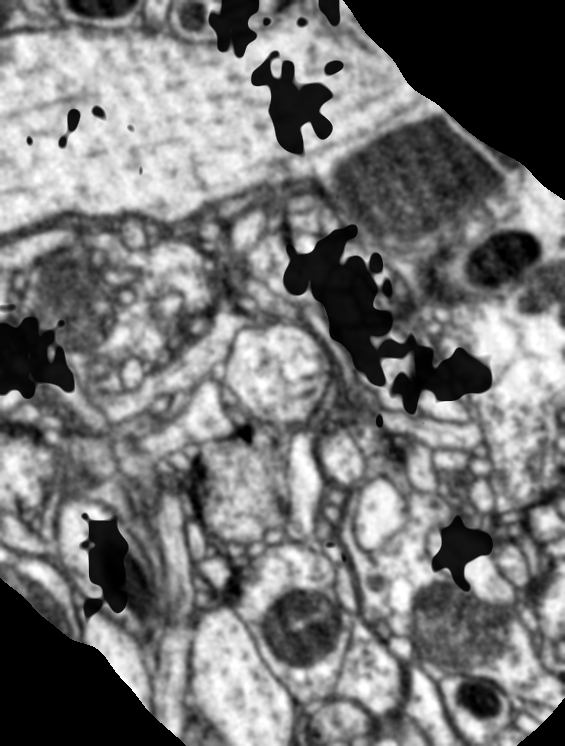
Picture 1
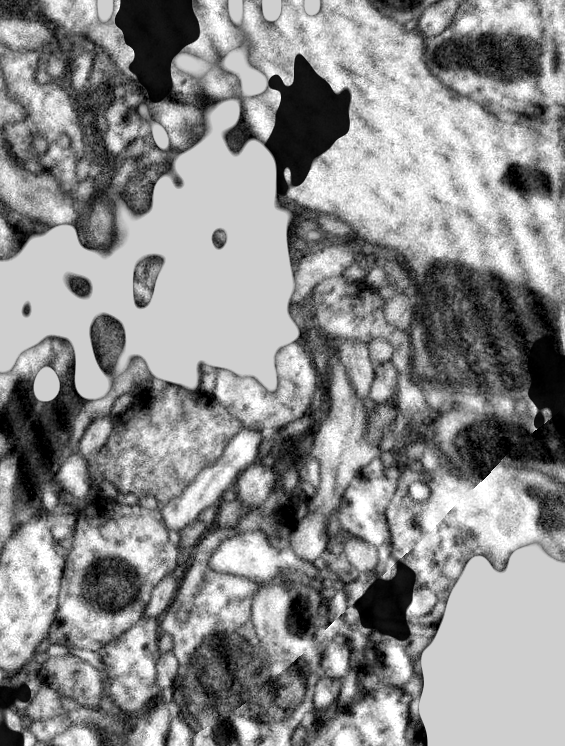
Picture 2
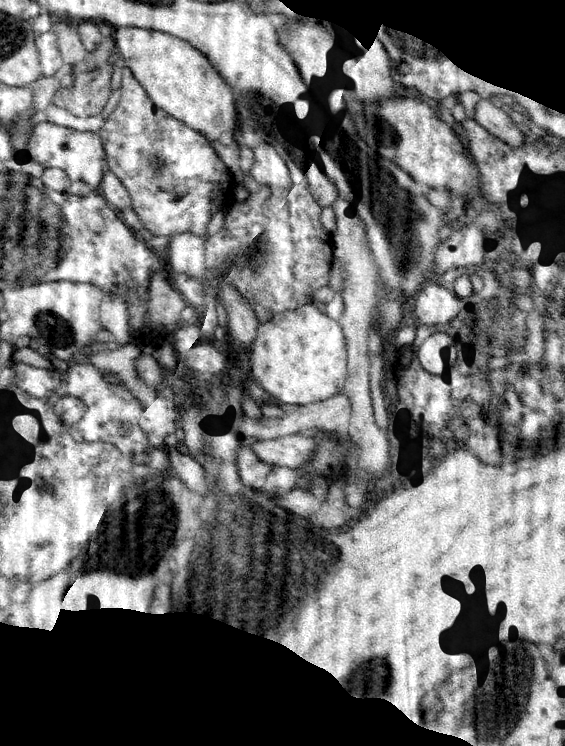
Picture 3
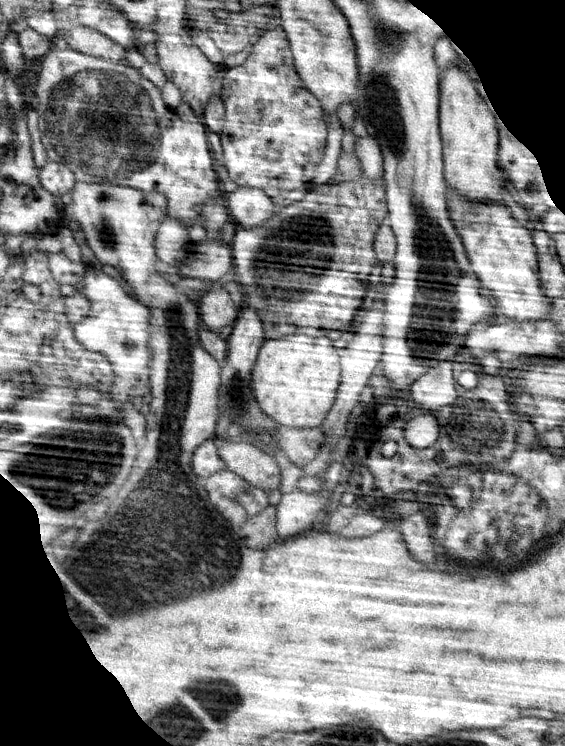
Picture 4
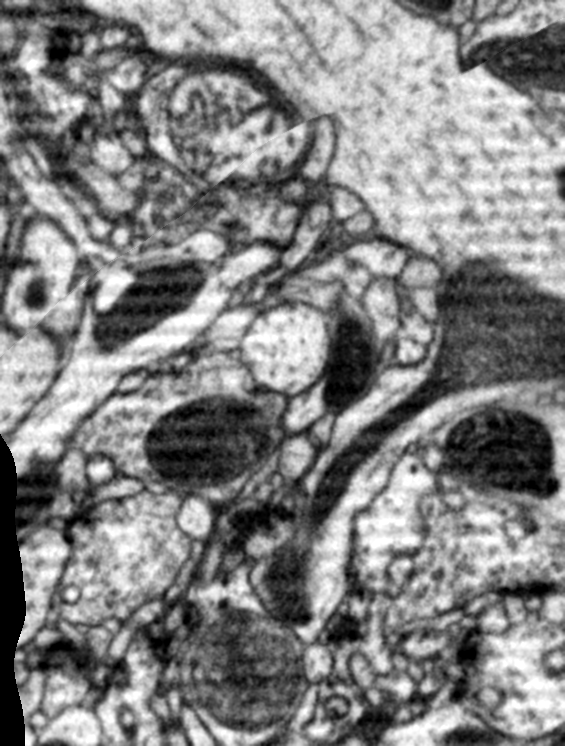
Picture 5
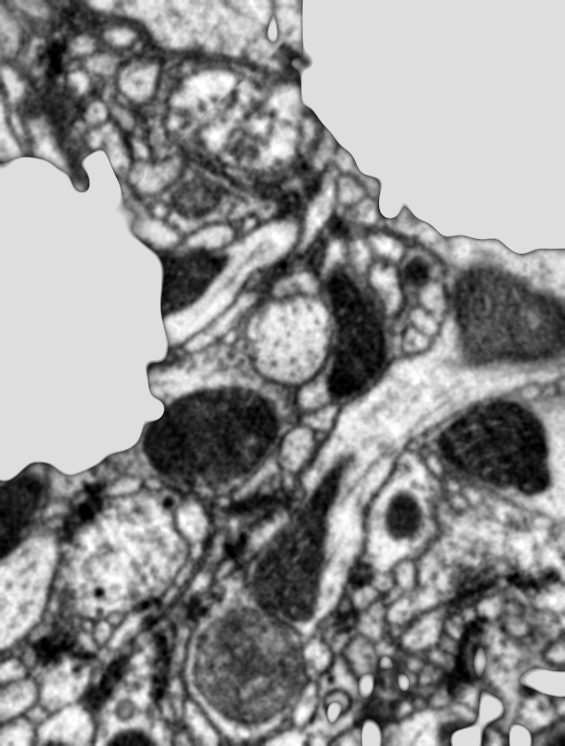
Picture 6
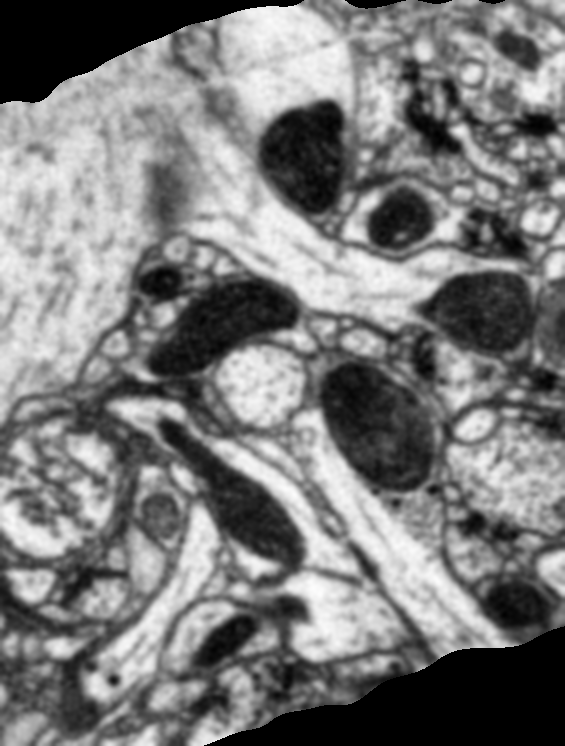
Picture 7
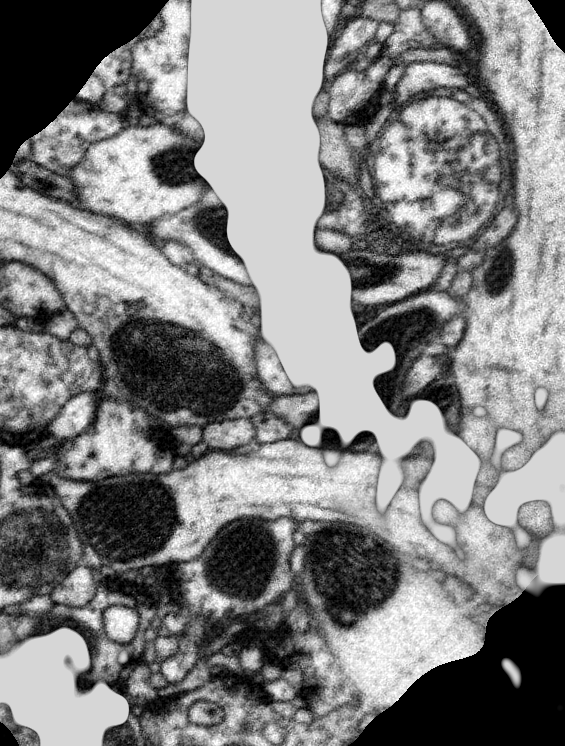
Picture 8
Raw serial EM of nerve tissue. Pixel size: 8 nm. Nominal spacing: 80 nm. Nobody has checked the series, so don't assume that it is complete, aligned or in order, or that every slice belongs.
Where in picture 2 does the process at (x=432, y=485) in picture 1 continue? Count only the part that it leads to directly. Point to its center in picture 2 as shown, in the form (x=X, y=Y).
(x=341, y=447)

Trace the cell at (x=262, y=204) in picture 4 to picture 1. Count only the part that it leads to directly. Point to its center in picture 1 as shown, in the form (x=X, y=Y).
(x=305, y=481)

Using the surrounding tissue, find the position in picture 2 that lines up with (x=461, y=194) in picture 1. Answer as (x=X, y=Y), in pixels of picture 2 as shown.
(x=521, y=374)

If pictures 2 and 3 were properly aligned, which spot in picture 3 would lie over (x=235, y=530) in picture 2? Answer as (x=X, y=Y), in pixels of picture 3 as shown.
(x=155, y=298)

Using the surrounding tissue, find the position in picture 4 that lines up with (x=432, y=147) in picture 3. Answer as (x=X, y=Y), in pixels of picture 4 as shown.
(x=500, y=241)

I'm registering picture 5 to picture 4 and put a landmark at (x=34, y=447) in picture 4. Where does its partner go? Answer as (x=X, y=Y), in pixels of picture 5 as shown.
(x=521, y=489)

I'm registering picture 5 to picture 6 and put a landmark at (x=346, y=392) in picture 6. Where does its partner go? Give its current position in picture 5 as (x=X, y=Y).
(x=346, y=398)

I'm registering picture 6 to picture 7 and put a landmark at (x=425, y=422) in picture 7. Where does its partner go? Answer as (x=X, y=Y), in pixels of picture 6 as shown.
(x=202, y=482)

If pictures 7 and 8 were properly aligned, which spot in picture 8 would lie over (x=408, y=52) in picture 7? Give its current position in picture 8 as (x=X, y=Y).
(x=311, y=717)

